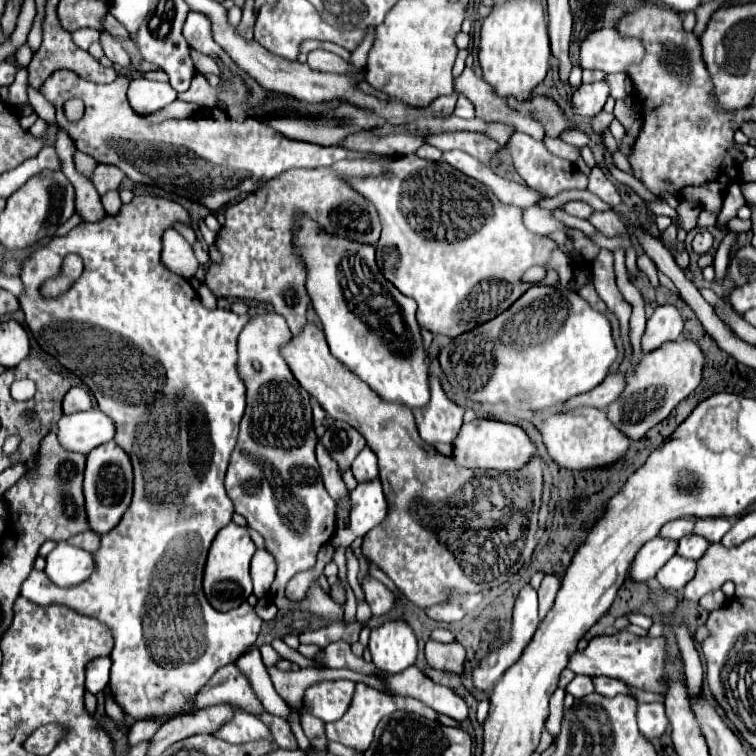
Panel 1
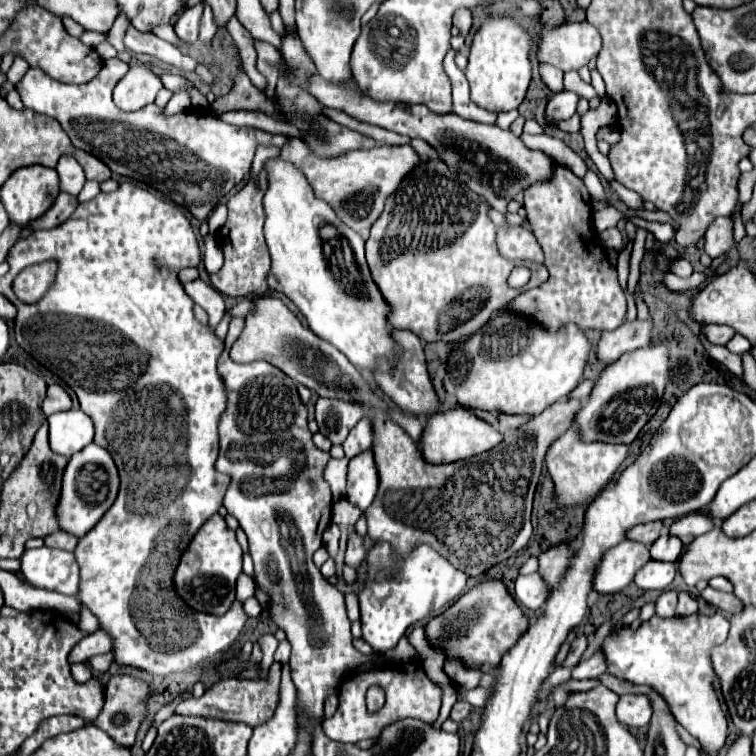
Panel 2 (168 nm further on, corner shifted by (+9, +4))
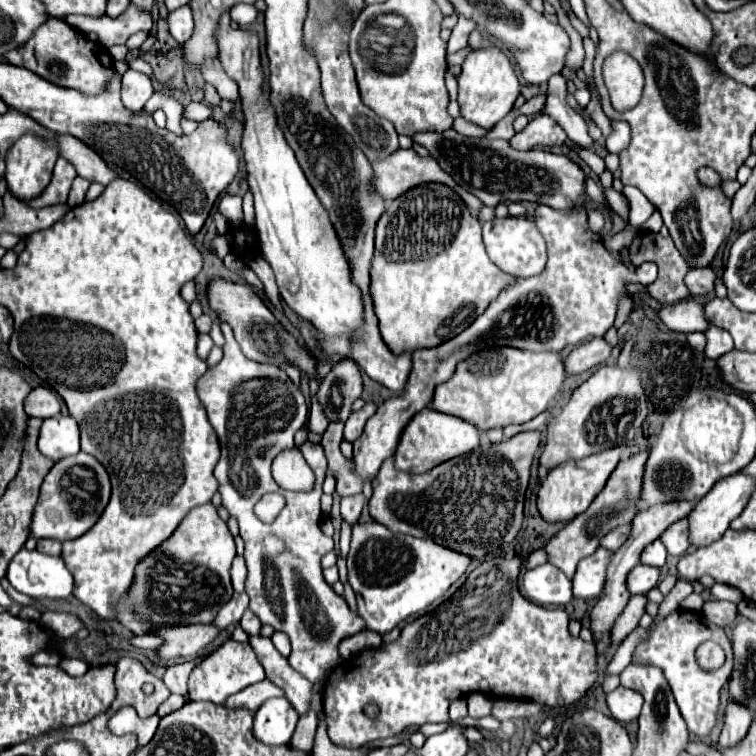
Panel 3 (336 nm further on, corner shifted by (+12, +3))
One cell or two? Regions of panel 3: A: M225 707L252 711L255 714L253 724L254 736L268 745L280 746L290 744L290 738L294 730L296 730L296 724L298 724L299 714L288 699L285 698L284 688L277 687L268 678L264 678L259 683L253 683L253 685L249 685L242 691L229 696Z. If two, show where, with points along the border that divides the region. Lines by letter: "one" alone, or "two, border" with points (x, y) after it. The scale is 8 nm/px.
A: two, border (284, 698), (268, 698), (255, 711), (255, 714)

